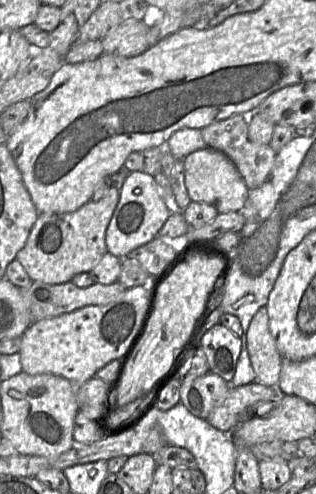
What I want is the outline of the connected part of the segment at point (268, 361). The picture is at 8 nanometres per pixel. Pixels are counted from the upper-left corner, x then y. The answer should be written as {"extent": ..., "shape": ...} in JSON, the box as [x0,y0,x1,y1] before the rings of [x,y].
{"extent":[247,306,283,386],"shape":[[[262,306],[250,322],[247,332],[247,349],[256,380],[266,386],[277,386],[283,357],[269,330],[266,306]]]}

